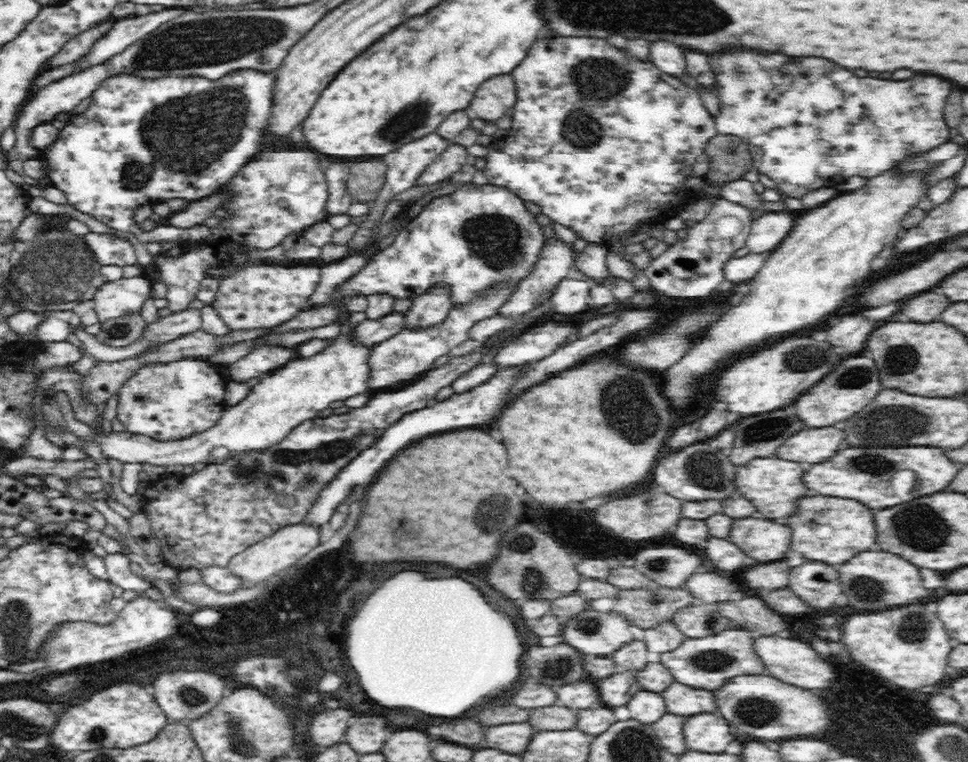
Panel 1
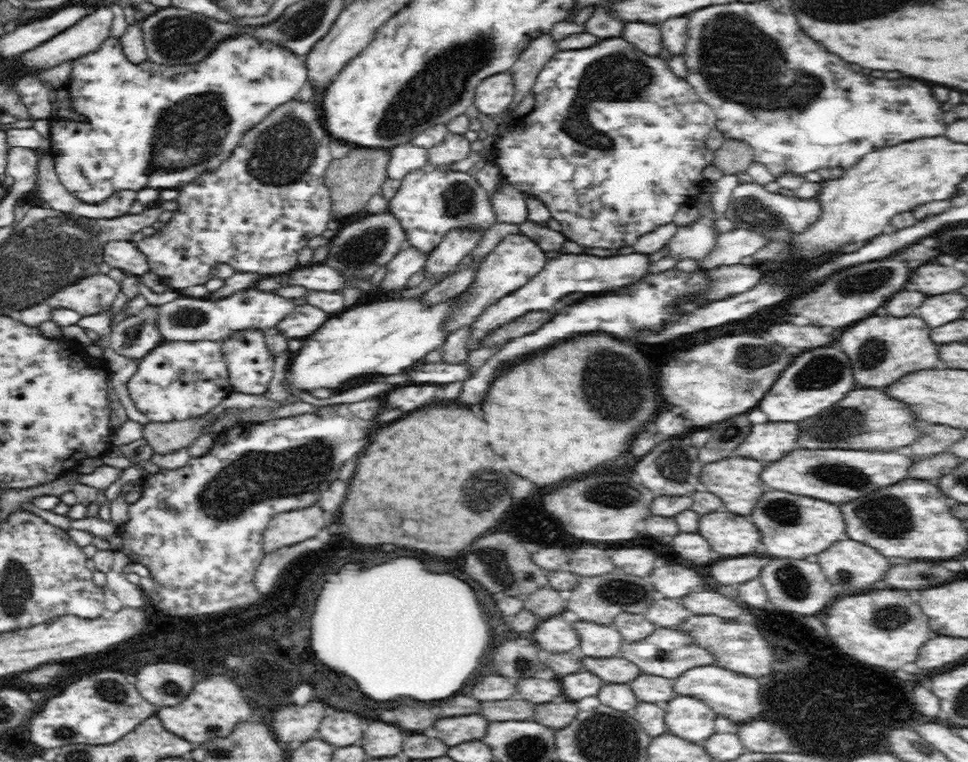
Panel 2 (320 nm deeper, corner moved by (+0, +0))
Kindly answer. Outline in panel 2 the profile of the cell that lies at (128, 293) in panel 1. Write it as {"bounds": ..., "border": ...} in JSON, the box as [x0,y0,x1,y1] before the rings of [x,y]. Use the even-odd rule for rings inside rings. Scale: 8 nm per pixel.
{"bounds":[48,275,121,317],"border":[[[110,275],[88,276],[48,298],[54,308],[70,308],[82,317],[108,312],[118,298],[121,284]]]}

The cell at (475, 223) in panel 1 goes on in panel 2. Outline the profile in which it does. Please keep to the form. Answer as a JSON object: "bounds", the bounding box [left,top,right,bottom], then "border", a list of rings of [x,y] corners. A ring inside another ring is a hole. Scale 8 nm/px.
{"bounds":[388,167,498,256],"border":[[[423,167],[412,170],[401,180],[400,188],[389,200],[388,212],[395,216],[403,228],[405,246],[411,246],[417,253],[427,256],[454,230],[469,230],[483,236],[494,224],[498,224],[496,207],[488,193],[471,172],[438,167],[426,171]]]}

